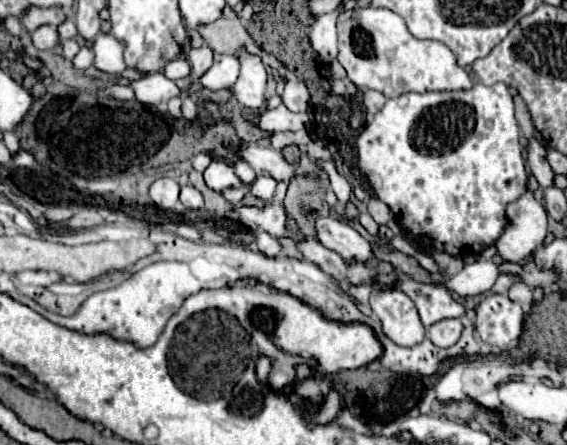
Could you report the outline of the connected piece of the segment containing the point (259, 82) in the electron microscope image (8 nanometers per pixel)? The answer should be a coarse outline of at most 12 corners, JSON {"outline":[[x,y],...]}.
{"outline":[[245,46],[233,98],[249,110],[265,108],[267,64]]}

